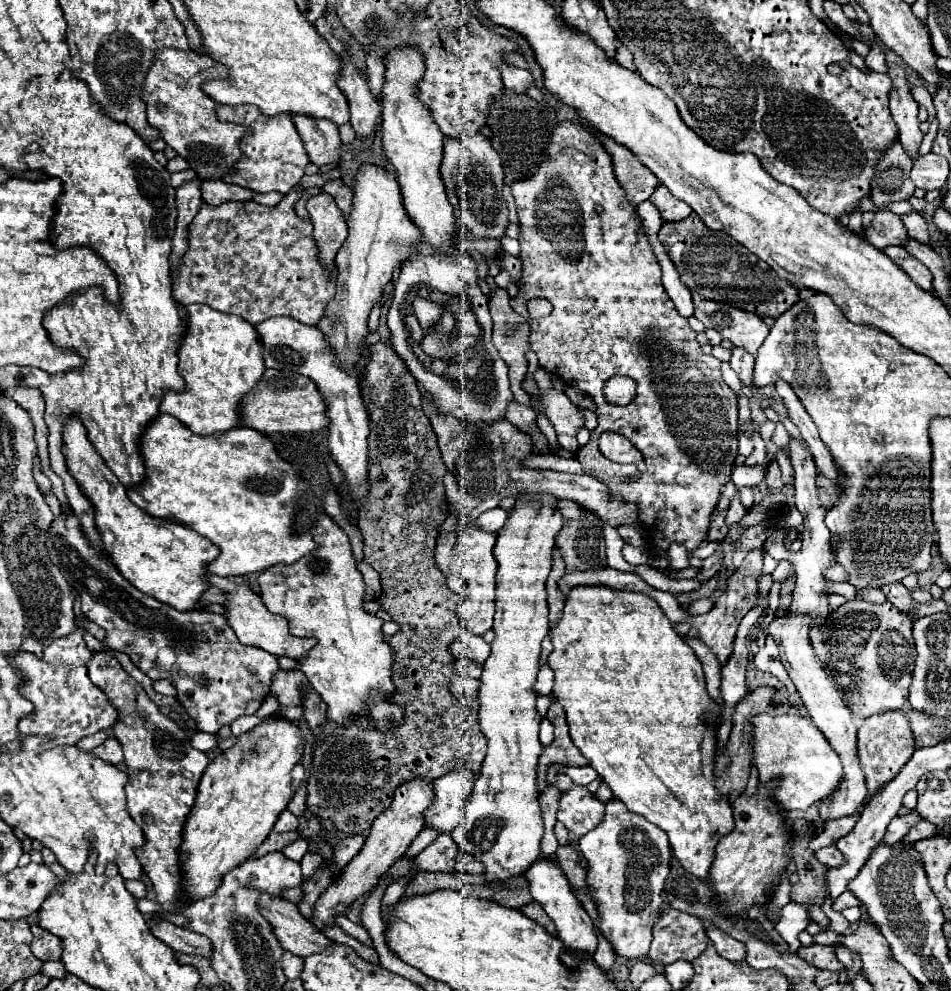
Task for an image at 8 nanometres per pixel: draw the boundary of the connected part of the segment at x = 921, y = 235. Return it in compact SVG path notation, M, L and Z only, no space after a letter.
M911 211L909 215L901 215L901 221L907 229L907 235L921 241L921 243L927 243L929 241L929 235L927 235L927 223L925 219L921 217L921 213L917 211Z

